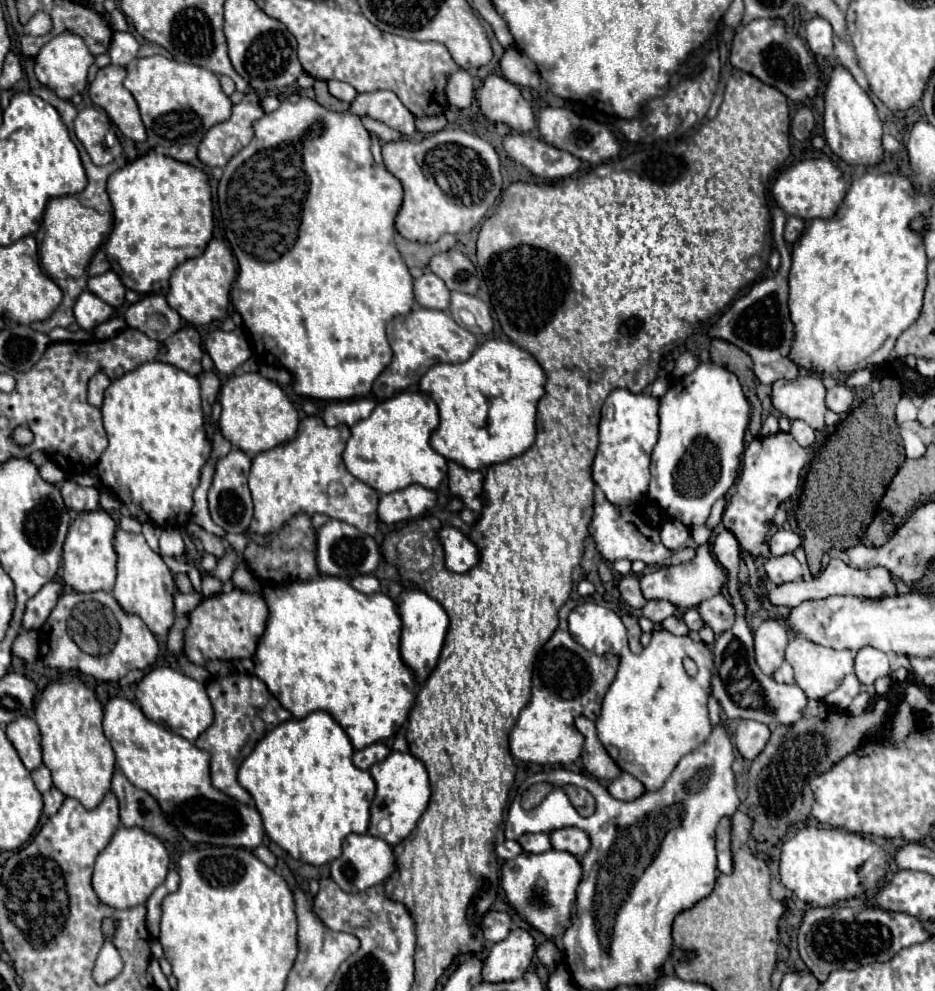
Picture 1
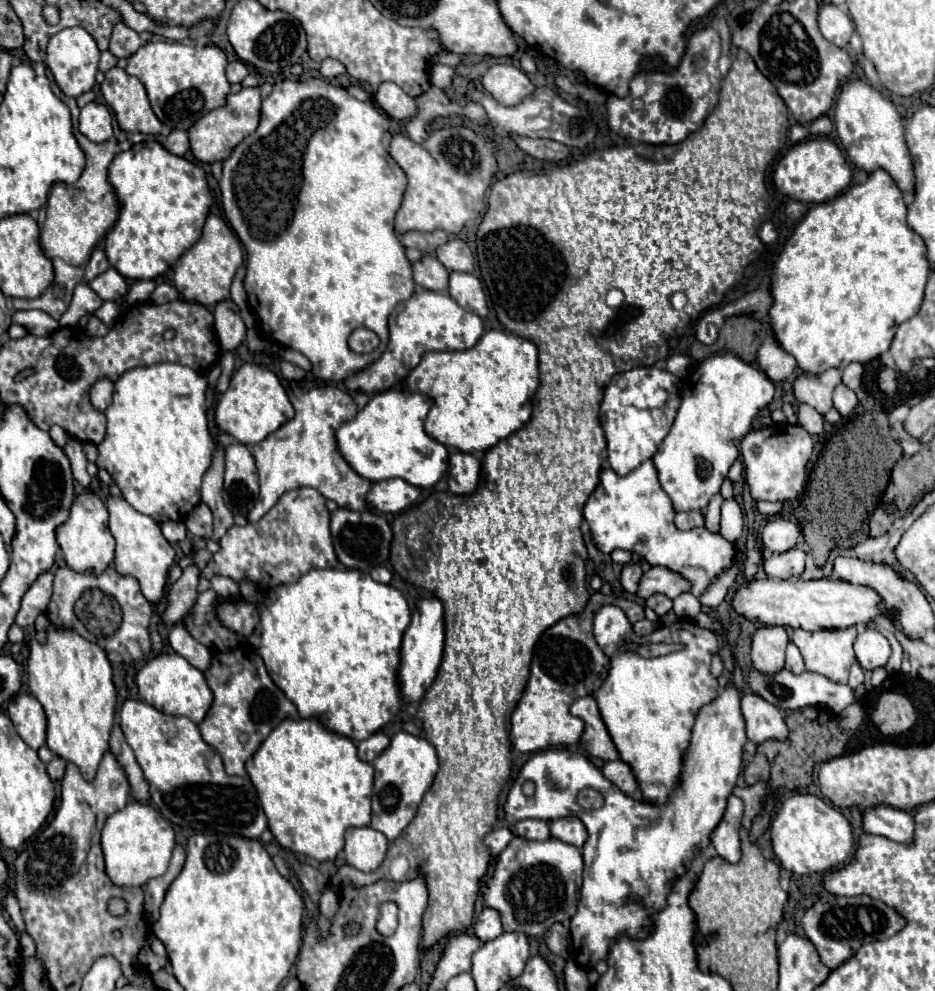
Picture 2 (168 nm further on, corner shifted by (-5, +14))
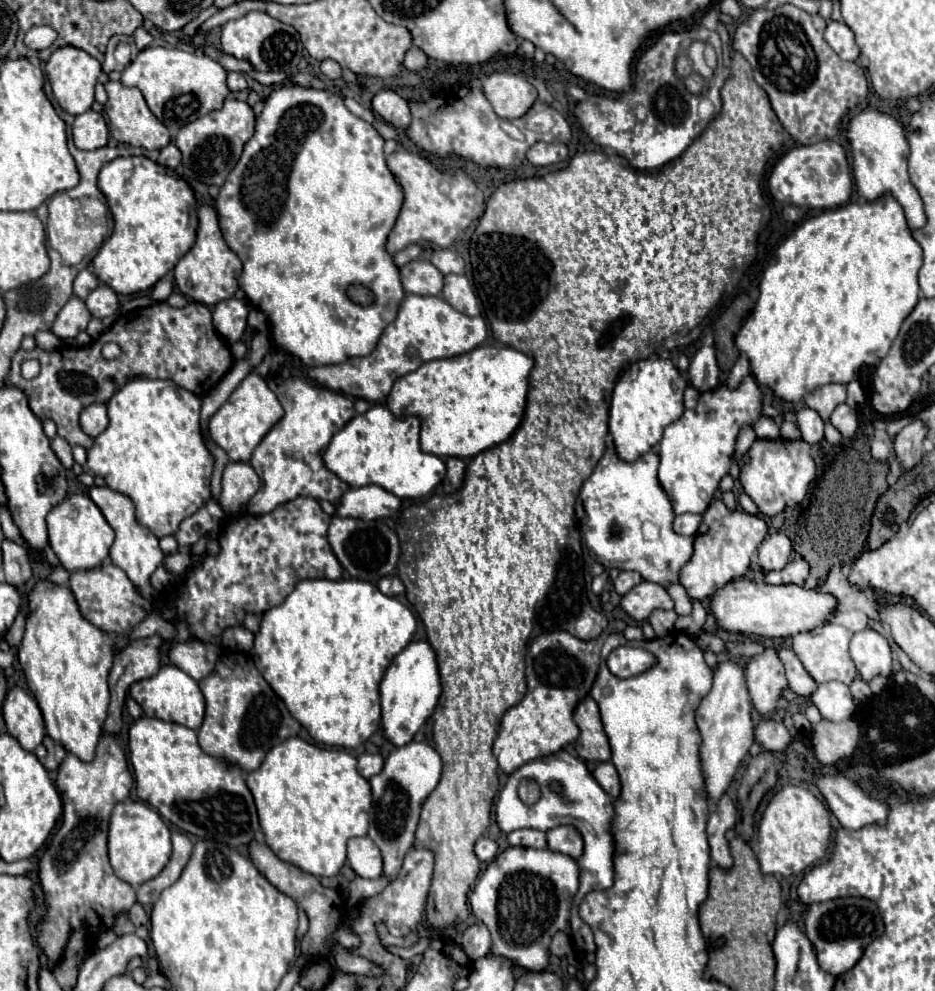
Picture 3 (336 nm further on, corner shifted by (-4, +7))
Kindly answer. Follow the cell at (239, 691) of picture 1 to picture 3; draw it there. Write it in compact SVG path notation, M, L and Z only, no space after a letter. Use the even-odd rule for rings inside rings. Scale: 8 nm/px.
M244 653L222 655L214 671L200 681L200 691L206 699L206 717L198 729L200 747L244 771L260 767L270 745L276 747L300 731L300 723L288 713L284 701L272 691L254 667L254 661L250 663Z

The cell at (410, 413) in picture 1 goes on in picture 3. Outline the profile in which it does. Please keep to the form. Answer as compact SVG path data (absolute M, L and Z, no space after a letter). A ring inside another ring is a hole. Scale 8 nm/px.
M374 405L366 413L356 415L340 429L324 451L324 465L350 487L378 485L400 499L416 499L430 493L446 475L440 457L422 453L418 445L420 419L394 417L388 407Z

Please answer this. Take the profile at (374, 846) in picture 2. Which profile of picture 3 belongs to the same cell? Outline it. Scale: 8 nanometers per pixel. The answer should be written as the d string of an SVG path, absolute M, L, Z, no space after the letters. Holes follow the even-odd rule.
M368 837L348 841L348 863L364 879L378 879L382 875L380 849Z

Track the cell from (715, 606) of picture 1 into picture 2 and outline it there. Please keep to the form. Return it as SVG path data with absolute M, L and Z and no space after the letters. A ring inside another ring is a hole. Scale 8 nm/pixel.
M651 460L643 462L627 476L617 476L611 468L601 470L601 482L589 496L583 516L591 526L595 546L611 554L615 548L639 552L651 566L667 566L691 580L691 594L701 596L711 582L717 580L735 562L735 546L721 534L711 534L707 528L681 532L675 528L673 506L661 490L657 470Z

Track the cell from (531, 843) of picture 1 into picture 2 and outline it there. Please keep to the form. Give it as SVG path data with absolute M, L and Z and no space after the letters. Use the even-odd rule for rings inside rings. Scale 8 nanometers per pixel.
M521 820L521 822L517 822L517 826L513 830L517 832L517 836L527 838L527 840L547 840L547 838L551 838L549 824L545 820Z

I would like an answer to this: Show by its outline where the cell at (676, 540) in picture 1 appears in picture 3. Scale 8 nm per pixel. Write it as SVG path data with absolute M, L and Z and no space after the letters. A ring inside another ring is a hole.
M678 515L674 519L674 531L678 535L696 535L696 527L700 525L700 515Z

